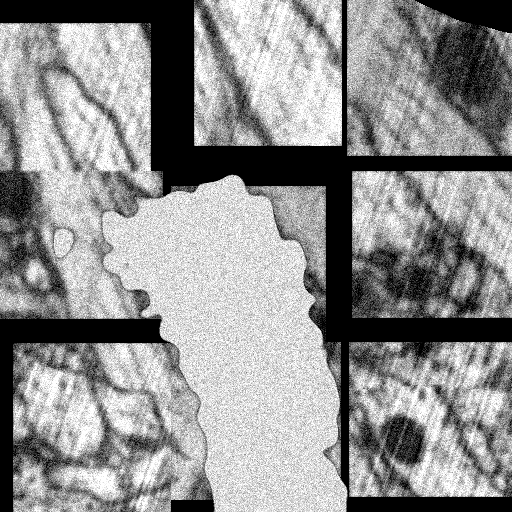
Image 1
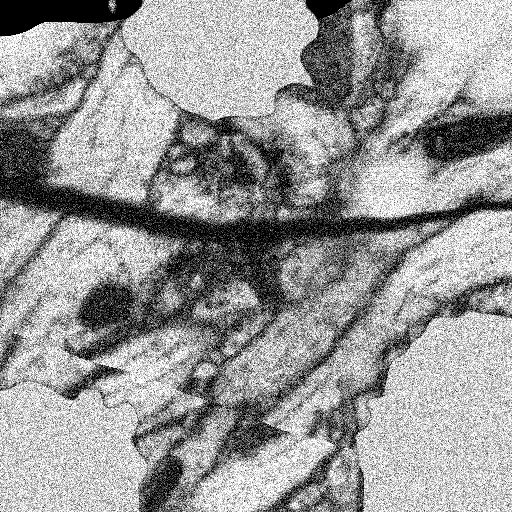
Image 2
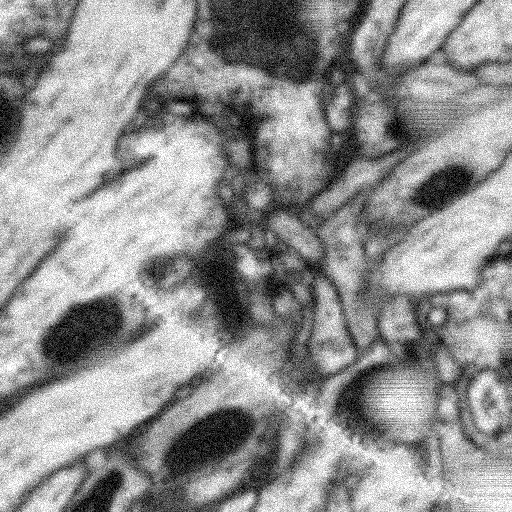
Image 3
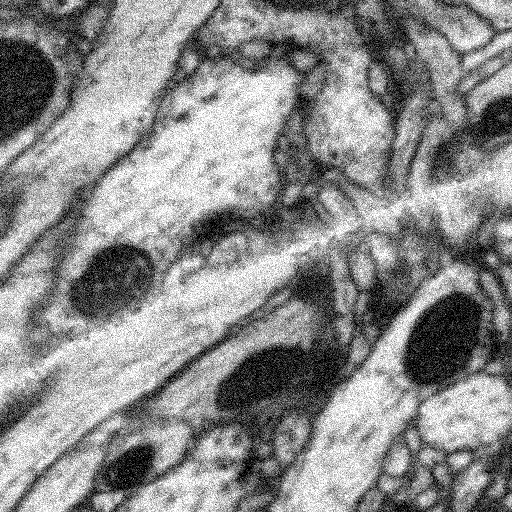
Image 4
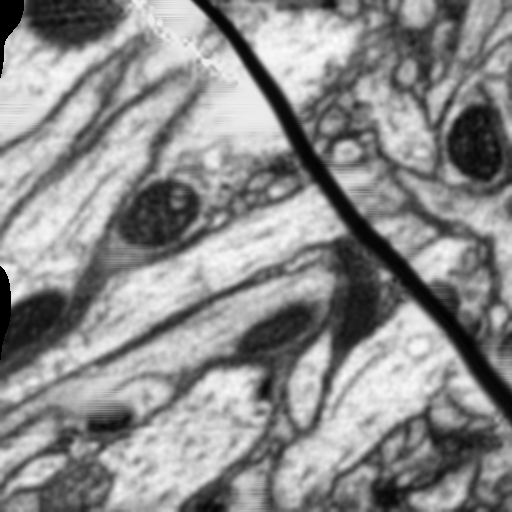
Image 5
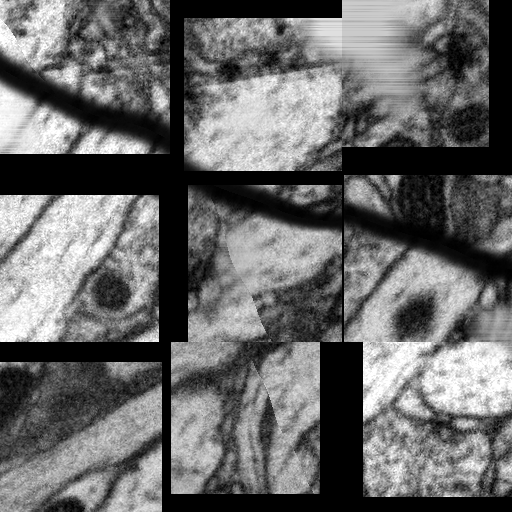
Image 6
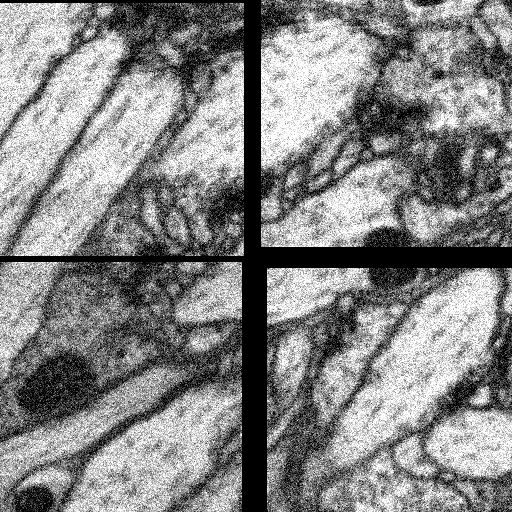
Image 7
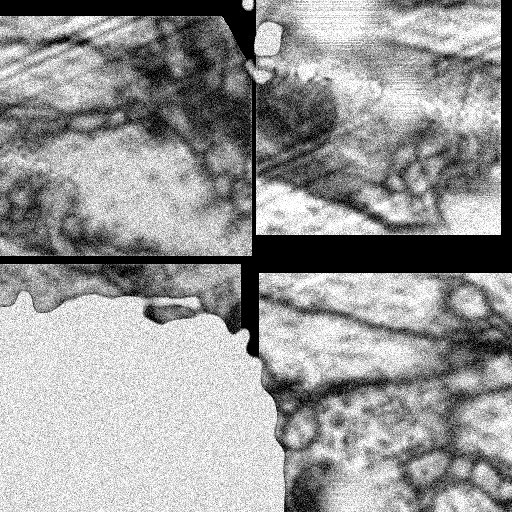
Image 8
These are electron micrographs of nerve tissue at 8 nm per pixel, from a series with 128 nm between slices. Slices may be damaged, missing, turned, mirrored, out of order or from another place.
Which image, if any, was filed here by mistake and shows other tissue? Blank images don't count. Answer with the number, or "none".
none

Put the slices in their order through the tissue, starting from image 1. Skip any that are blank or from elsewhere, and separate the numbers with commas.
1, 2, 3, 4, 5, 6, 7, 8

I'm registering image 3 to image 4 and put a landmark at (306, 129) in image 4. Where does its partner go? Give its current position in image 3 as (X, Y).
(263, 178)

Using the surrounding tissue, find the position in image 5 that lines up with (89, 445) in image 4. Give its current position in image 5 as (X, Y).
(89, 380)

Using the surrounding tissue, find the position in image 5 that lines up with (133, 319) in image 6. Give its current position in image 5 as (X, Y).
(183, 239)

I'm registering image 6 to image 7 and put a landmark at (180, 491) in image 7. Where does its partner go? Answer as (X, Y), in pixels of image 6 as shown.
(190, 471)

